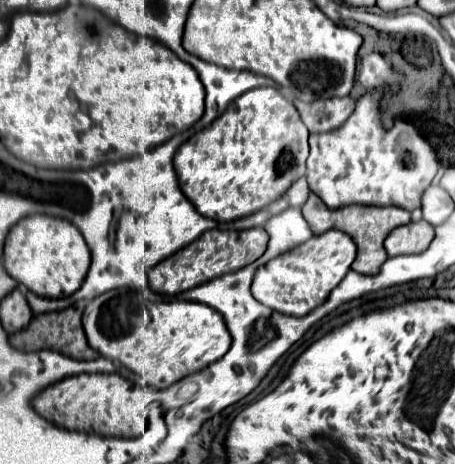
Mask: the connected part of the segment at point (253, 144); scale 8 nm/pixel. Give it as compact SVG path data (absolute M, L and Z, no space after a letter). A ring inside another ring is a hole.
M260 87L260 89L252 89L244 95L240 95L206 129L198 131L194 137L190 137L186 143L182 143L178 153L174 155L174 169L176 169L182 193L194 203L194 207L204 217L214 219L214 221L234 221L234 219L240 219L240 217L246 217L246 215L252 215L252 213L264 209L266 205L276 201L294 181L298 181L306 173L308 153L310 153L308 129L304 127L292 101L284 99L272 87ZM276 159L278 159L280 173L282 173L282 169L288 169L292 165L294 165L294 171L278 175Z

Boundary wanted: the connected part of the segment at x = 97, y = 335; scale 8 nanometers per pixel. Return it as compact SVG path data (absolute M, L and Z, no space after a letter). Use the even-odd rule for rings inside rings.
M114 289L96 297L88 303L82 323L92 349L134 369L148 385L160 389L218 361L232 343L224 317L216 309L196 301L142 301L134 289Z

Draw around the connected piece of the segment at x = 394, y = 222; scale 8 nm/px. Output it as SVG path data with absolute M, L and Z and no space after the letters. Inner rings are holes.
M310 195L308 201L302 207L302 215L308 221L310 229L314 235L320 235L328 229L340 229L344 233L348 233L356 247L358 247L358 255L356 261L352 263L352 269L364 275L376 275L382 267L382 263L388 259L386 249L382 245L382 241L386 239L386 235L400 225L410 223L410 213L400 209L400 207L370 207L370 205L346 205L340 209L328 209L316 195Z

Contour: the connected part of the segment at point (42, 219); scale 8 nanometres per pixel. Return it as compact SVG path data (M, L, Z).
M34 213L20 219L10 229L4 245L2 265L12 279L26 285L32 293L58 299L80 289L90 267L90 249L74 223L68 223L62 217Z

